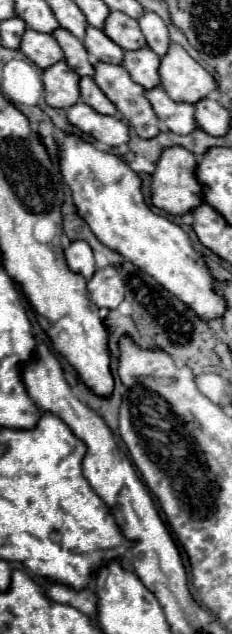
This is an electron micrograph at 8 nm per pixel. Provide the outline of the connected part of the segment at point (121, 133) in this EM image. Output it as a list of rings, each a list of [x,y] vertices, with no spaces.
[[[86,103],[72,105],[68,109],[68,121],[102,145],[118,147],[122,143],[128,143],[128,125],[124,121],[100,115]]]

